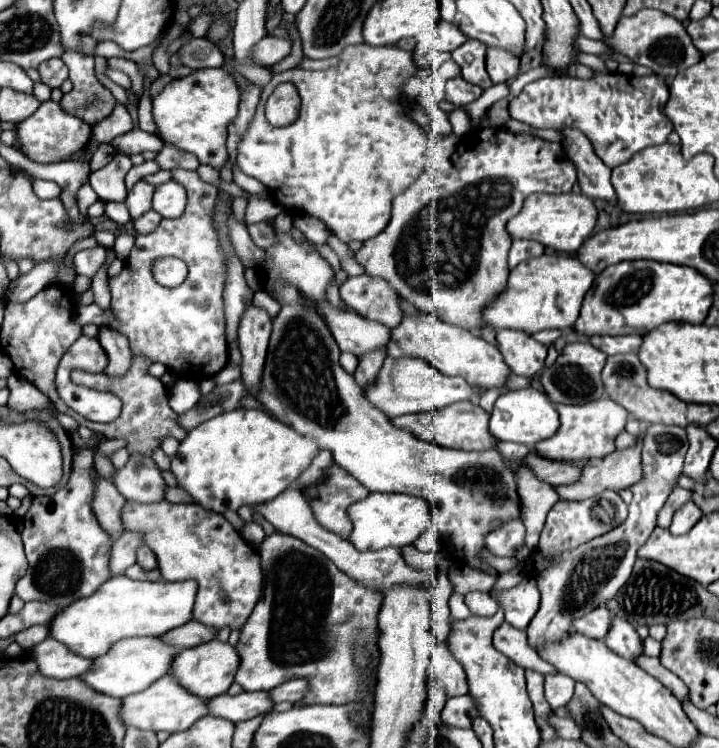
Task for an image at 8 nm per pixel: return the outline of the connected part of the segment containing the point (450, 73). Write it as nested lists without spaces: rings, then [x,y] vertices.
[[[447,60],[445,64],[441,64],[441,66],[437,68],[437,72],[439,72],[441,76],[445,76],[445,78],[457,78],[457,76],[461,76],[461,70],[459,70],[459,66],[455,66],[453,60]]]

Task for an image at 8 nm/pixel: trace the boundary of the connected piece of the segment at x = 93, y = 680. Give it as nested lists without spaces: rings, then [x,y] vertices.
[[[127,638],[115,642],[107,654],[95,658],[91,668],[79,676],[89,688],[97,690],[99,694],[113,696],[113,698],[125,698],[127,694],[135,694],[145,690],[149,684],[159,680],[169,672],[169,664],[173,660],[173,654],[177,650],[173,646],[167,646],[159,638]]]

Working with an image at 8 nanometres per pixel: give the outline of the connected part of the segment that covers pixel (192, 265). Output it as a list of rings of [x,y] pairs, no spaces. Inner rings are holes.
[[[173,168],[173,180],[187,190],[187,208],[183,216],[175,220],[161,220],[161,224],[149,232],[139,234],[125,262],[123,272],[117,278],[109,278],[111,308],[115,322],[111,328],[123,332],[129,338],[131,350],[147,354],[153,362],[163,362],[175,370],[189,368],[189,354],[201,356],[195,360],[201,368],[201,376],[217,374],[229,360],[225,312],[223,312],[223,254],[219,254],[219,242],[215,242],[215,230],[211,230],[211,198],[219,190],[203,182],[197,172]],[[177,256],[189,266],[185,282],[177,288],[165,288],[153,278],[153,262],[159,258]]]

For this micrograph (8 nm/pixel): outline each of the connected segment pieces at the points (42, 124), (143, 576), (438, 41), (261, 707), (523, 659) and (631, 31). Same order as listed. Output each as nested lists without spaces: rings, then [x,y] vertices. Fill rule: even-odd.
[[[47,100],[43,102],[35,114],[27,120],[23,120],[17,126],[17,140],[21,144],[21,152],[41,164],[51,164],[51,162],[63,162],[65,158],[69,158],[71,154],[75,154],[75,150],[81,150],[83,146],[87,146],[89,142],[89,134],[91,134],[91,126],[87,122],[83,122],[81,118],[67,114],[59,102]]]
[[[133,564],[133,566],[129,566],[129,568],[125,570],[125,576],[133,578],[133,580],[159,580],[159,578],[161,578],[159,570],[153,570],[153,572],[149,572],[149,570],[143,570],[139,564]]]
[[[439,20],[437,34],[435,34],[435,44],[433,44],[435,50],[451,52],[451,50],[455,50],[455,46],[461,46],[463,42],[465,42],[465,34],[455,24]]]
[[[243,692],[239,696],[221,694],[207,700],[207,708],[211,716],[225,718],[229,722],[243,722],[253,716],[271,712],[273,702],[267,698],[267,692]]]
[[[503,622],[499,630],[495,630],[495,648],[507,654],[521,668],[532,669],[543,675],[558,673],[552,665],[541,659],[535,650],[531,650],[531,646],[527,646],[527,634],[507,622]]]
[[[641,10],[635,16],[623,16],[619,20],[619,26],[613,34],[613,38],[605,40],[615,52],[621,52],[629,56],[635,64],[651,68],[655,74],[665,78],[675,78],[677,72],[683,72],[685,68],[693,66],[695,62],[701,62],[703,54],[695,48],[691,36],[687,34],[685,26],[671,18],[669,14],[663,14],[659,10]]]

